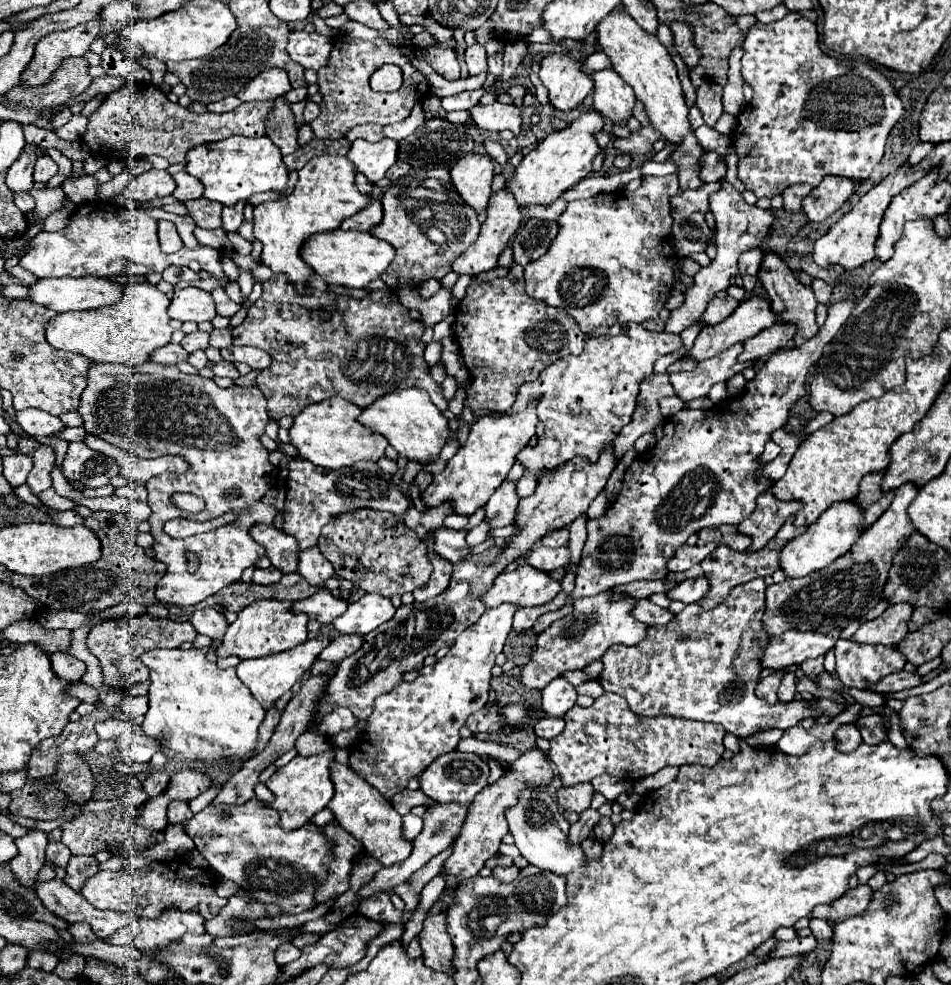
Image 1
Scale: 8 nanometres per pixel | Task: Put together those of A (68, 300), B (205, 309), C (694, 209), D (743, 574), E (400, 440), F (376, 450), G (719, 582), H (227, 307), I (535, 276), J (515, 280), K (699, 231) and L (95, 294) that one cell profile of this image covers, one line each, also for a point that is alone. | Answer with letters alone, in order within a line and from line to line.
A L
B
C K
D G
E
F
H
I
J

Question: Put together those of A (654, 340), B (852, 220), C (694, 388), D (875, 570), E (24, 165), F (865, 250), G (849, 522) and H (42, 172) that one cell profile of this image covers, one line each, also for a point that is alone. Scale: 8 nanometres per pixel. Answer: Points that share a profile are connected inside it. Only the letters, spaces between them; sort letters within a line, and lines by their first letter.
A
B F
C
D
E
G
H

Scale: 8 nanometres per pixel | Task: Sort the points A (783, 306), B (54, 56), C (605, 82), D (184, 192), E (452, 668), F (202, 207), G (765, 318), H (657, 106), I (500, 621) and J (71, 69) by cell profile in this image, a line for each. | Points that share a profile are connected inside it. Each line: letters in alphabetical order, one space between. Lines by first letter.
A
B
C
D
E I
F
G
H
J

